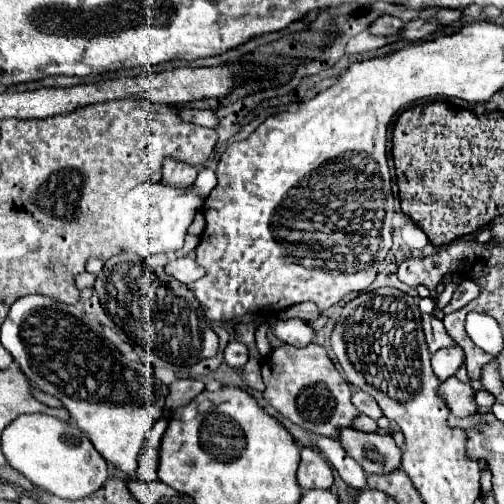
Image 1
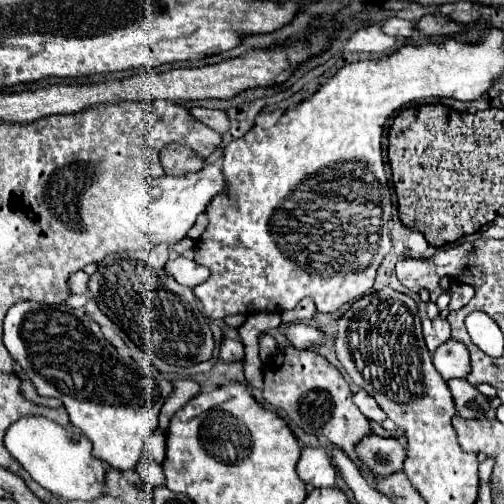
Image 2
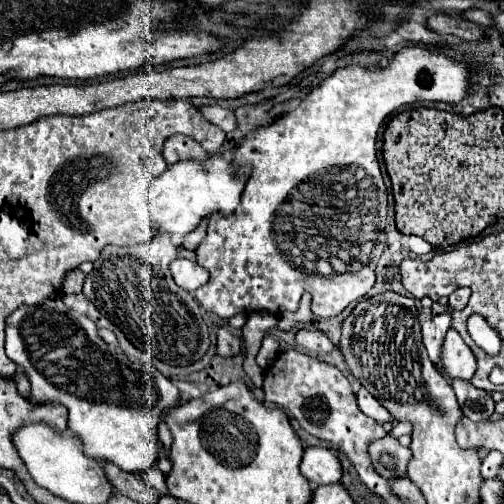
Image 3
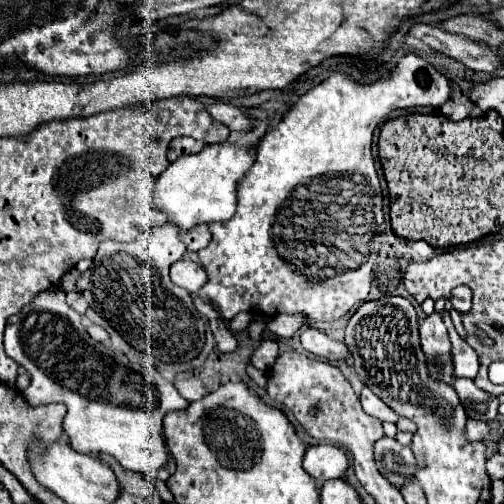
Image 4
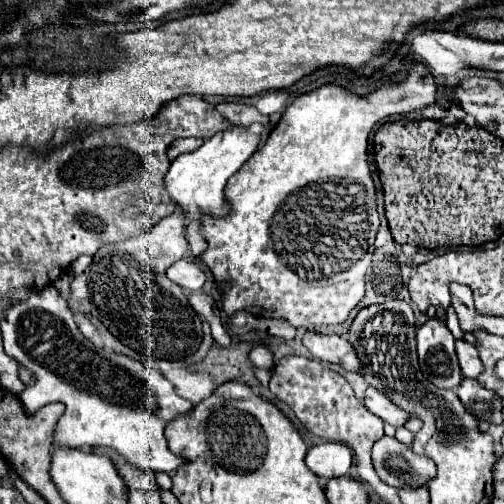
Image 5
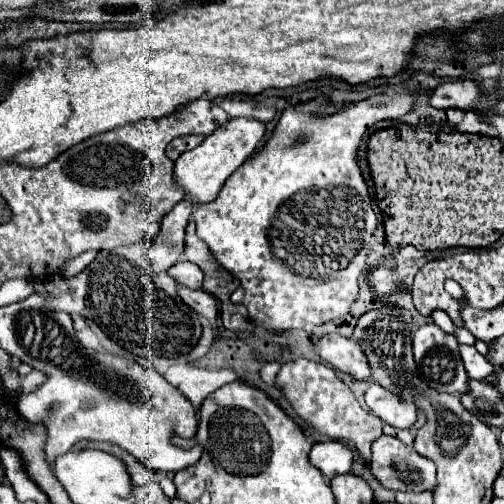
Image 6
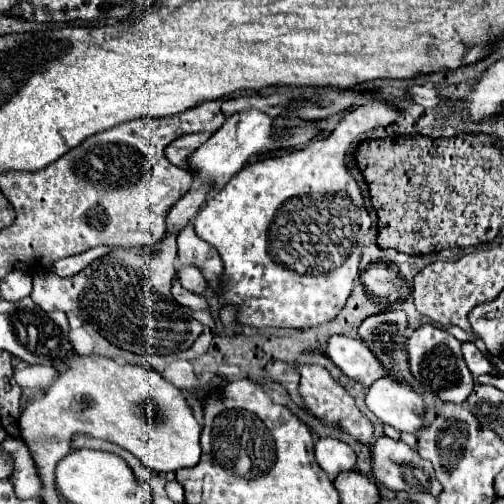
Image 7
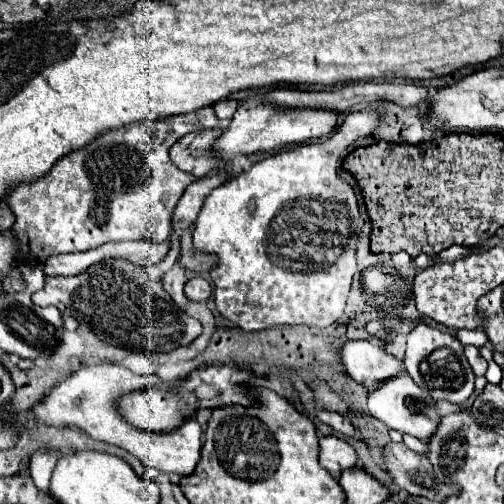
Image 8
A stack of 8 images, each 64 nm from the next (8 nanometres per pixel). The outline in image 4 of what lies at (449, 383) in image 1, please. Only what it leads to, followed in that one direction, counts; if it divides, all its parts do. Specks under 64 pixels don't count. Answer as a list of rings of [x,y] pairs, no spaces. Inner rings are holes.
[[[456,378],[454,380],[454,390],[468,414],[468,418],[474,420],[494,420],[498,416],[498,400],[496,396],[476,388],[474,380],[468,378]]]

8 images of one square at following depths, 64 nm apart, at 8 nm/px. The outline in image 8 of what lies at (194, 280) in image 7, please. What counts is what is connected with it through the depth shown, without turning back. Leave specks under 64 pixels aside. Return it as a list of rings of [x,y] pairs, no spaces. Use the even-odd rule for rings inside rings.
[[[196,274],[196,276],[188,278],[188,282],[184,286],[184,292],[186,292],[186,296],[190,300],[202,302],[202,300],[208,300],[208,296],[212,294],[212,286],[210,286],[210,282],[204,276]]]

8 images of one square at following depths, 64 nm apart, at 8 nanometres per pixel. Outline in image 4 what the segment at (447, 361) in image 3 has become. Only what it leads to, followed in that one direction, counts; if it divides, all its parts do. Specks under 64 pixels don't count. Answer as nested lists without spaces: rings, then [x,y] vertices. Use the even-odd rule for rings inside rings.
[[[443,298],[435,301],[435,311],[443,314],[444,323],[448,329],[448,336],[452,342],[452,364],[454,364],[454,376],[474,378],[478,374],[478,356],[476,352],[462,340],[452,324],[449,312],[445,309],[446,300]]]

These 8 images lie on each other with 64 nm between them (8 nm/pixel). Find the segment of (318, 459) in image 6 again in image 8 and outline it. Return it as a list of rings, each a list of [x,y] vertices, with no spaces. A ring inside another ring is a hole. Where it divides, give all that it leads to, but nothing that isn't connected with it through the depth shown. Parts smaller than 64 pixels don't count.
[[[324,436],[320,438],[320,466],[338,478],[344,470],[356,466],[356,452],[338,436]]]

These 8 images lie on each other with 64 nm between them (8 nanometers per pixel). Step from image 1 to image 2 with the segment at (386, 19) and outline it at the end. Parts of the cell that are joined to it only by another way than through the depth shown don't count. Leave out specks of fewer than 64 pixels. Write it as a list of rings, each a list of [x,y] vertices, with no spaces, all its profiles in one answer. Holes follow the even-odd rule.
[[[388,18],[386,22],[380,24],[380,30],[388,36],[404,36],[404,38],[412,38],[414,32],[414,22],[406,22],[400,18]]]

